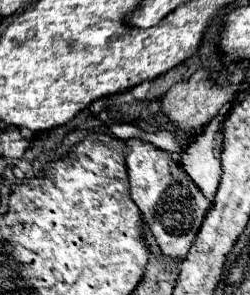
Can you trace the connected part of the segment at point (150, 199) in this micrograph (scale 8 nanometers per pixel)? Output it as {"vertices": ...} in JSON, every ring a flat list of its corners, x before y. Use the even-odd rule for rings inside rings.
{"vertices":[[128,139,126,145,130,147,126,165,132,201,138,205,142,219,156,237,162,253,180,261,190,251,190,245,206,217,206,209,210,209,210,201,202,195,196,183,186,175,186,171,170,153,164,153,140,139]]}

